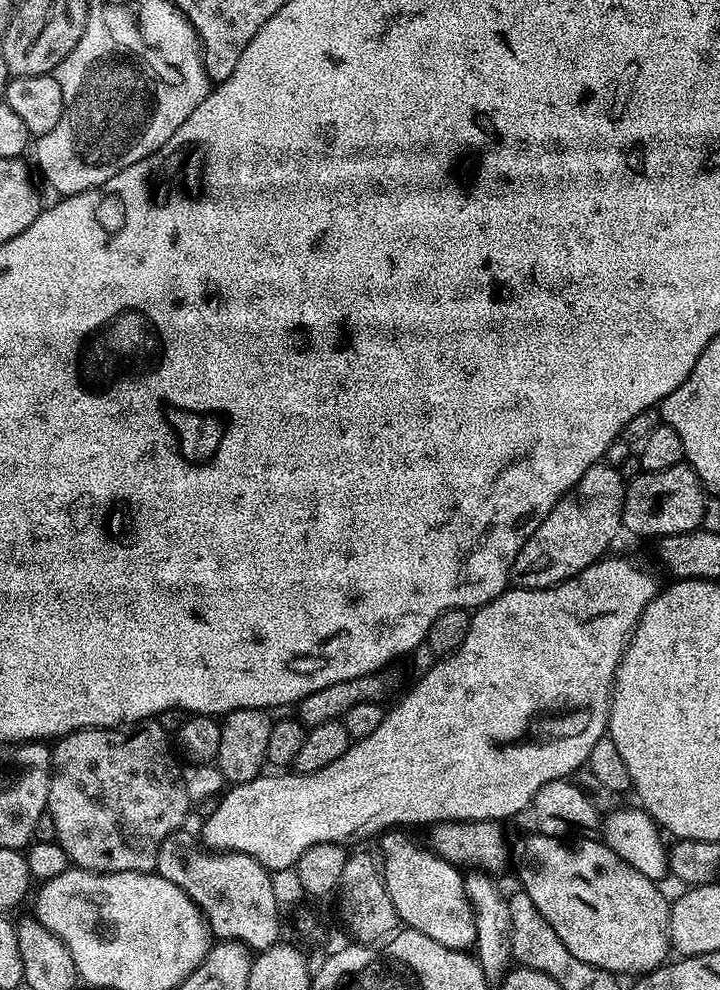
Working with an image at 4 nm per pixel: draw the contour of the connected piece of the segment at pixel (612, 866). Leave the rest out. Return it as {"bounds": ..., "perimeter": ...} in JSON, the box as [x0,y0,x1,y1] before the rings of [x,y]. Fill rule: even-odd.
{"bounds":[519,834,670,974],"perimeter":[[[535,834],[524,844],[520,852],[519,887],[538,906],[542,918],[554,926],[554,934],[566,942],[566,950],[582,962],[590,962],[607,972],[623,974],[636,972],[647,974],[661,967],[669,959],[670,941],[668,939],[669,897],[660,893],[661,885],[638,874],[634,866],[622,862],[614,850],[610,850],[599,839],[584,840],[571,848],[563,839],[555,836]]]}

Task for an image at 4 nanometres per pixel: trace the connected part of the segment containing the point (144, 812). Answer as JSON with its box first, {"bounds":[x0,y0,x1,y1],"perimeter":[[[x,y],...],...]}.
{"bounds":[46,718,190,872],"perimeter":[[[156,718],[141,720],[135,726],[83,728],[59,737],[51,745],[52,777],[48,779],[46,812],[54,818],[56,843],[66,850],[75,867],[88,872],[152,872],[155,869],[162,840],[172,831],[183,829],[188,812],[190,816],[182,764],[171,747],[170,733],[162,730]]]}

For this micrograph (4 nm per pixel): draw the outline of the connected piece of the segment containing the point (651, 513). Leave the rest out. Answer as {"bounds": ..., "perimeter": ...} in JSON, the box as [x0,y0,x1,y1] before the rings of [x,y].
{"bounds":[620,463,704,536],"perimeter":[[[687,463],[670,466],[670,470],[643,471],[640,476],[626,484],[624,508],[620,518],[625,529],[636,536],[673,536],[683,532],[694,532],[704,520],[704,485],[696,477],[696,471]]]}

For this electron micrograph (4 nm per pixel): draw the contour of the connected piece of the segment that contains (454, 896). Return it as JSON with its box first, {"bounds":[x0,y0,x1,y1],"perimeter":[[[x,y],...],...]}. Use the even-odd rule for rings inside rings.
{"bounds":[379,834,476,950],"perimeter":[[[396,834],[381,835],[379,840],[381,839],[381,850],[388,855],[382,860],[386,890],[389,891],[390,899],[394,902],[394,909],[397,910],[401,921],[414,931],[434,938],[434,942],[442,942],[442,946],[457,950],[471,949],[476,943],[476,916],[472,912],[464,889],[464,876],[461,869],[455,864],[446,862],[427,847],[418,848],[404,837],[392,835]]]}

